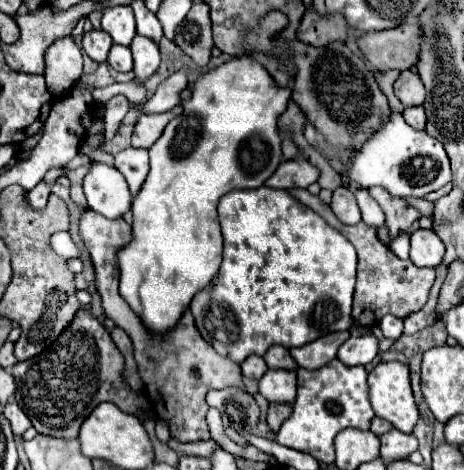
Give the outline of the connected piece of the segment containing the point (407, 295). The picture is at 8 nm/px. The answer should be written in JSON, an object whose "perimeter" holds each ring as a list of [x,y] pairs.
{"perimeter":[[[293,188],[289,192],[301,204],[305,204],[313,212],[317,212],[321,218],[325,218],[325,222],[329,222],[329,226],[339,230],[357,250],[357,256],[359,256],[359,262],[357,262],[357,284],[355,284],[353,314],[351,314],[355,326],[371,328],[371,326],[377,326],[385,314],[393,314],[397,318],[405,318],[405,316],[411,316],[415,312],[419,312],[425,306],[429,290],[431,290],[433,280],[435,280],[435,270],[433,268],[417,268],[415,264],[411,264],[411,260],[397,258],[377,238],[377,230],[373,226],[367,226],[365,222],[359,222],[355,226],[347,226],[347,224],[339,222],[333,216],[331,208],[319,200],[319,196],[313,196],[313,194],[309,194],[307,190],[301,190],[301,188]]]}

